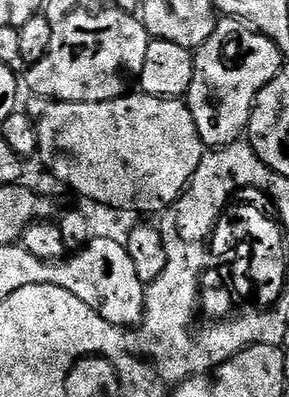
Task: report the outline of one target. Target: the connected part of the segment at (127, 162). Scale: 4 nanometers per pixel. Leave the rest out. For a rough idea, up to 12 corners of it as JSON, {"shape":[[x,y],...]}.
{"shape":[[37,99],[80,196],[163,214],[206,151],[183,99]]}

